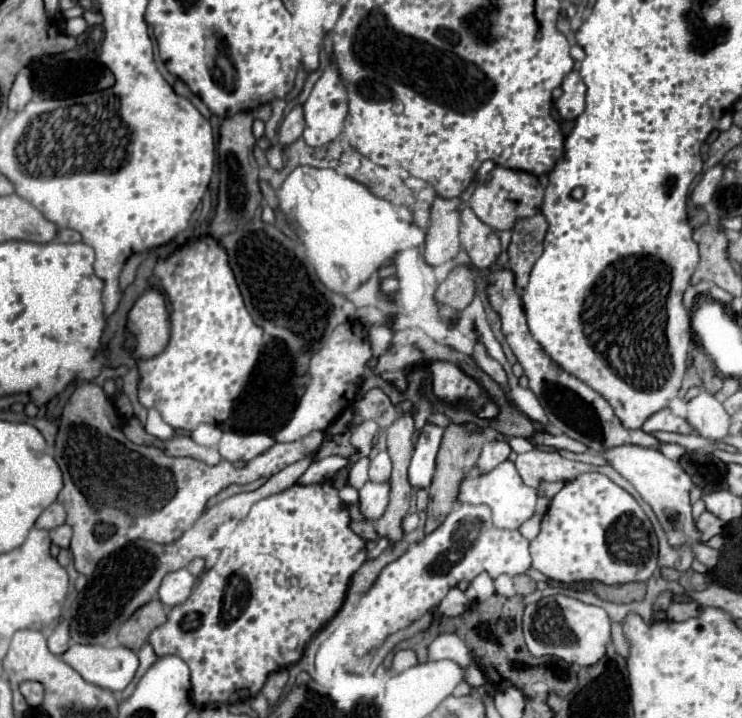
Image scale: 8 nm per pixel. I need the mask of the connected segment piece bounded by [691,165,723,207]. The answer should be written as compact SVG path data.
M715 165L713 169L709 169L709 171L701 177L701 181L697 183L697 187L695 187L693 193L691 193L693 205L703 207L703 205L707 205L707 203L711 201L711 197L713 197L713 193L715 193L715 187L717 187L719 181L721 181L721 175L723 175L723 167L721 167L721 165Z

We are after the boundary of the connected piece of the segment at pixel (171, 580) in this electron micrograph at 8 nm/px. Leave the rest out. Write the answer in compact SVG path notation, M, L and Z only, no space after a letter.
M179 569L179 571L165 575L165 579L157 591L157 597L161 599L161 603L165 607L175 607L189 599L193 585L195 585L195 577L187 569Z

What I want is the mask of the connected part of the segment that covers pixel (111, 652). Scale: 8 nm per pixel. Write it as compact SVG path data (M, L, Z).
M75 643L61 657L85 681L111 691L123 691L131 683L139 665L137 655L127 647L107 649L101 645Z

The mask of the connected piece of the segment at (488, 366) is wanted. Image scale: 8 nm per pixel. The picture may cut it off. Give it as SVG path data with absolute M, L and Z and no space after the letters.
M481 343L475 345L475 355L473 355L473 359L475 359L475 363L477 363L493 381L497 381L503 389L509 387L509 381L507 381L507 375L505 375L505 371L503 371L503 367L485 353L485 347L483 347Z

